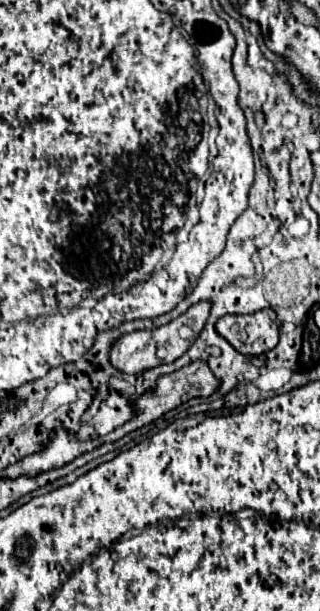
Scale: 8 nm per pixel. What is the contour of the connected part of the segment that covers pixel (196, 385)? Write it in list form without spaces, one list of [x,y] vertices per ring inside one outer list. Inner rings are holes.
[[[192,361],[190,365],[184,365],[182,369],[170,373],[170,375],[162,375],[158,381],[156,381],[156,389],[152,389],[152,393],[144,393],[144,397],[138,397],[136,399],[136,417],[132,417],[132,421],[124,423],[122,427],[114,429],[112,433],[104,435],[104,437],[98,437],[98,443],[112,443],[112,441],[118,441],[120,437],[124,437],[126,433],[146,425],[146,423],[152,423],[154,419],[162,417],[164,413],[168,413],[170,409],[194,399],[194,397],[210,397],[216,389],[218,389],[220,381],[218,377],[210,371],[208,363],[206,361]]]

